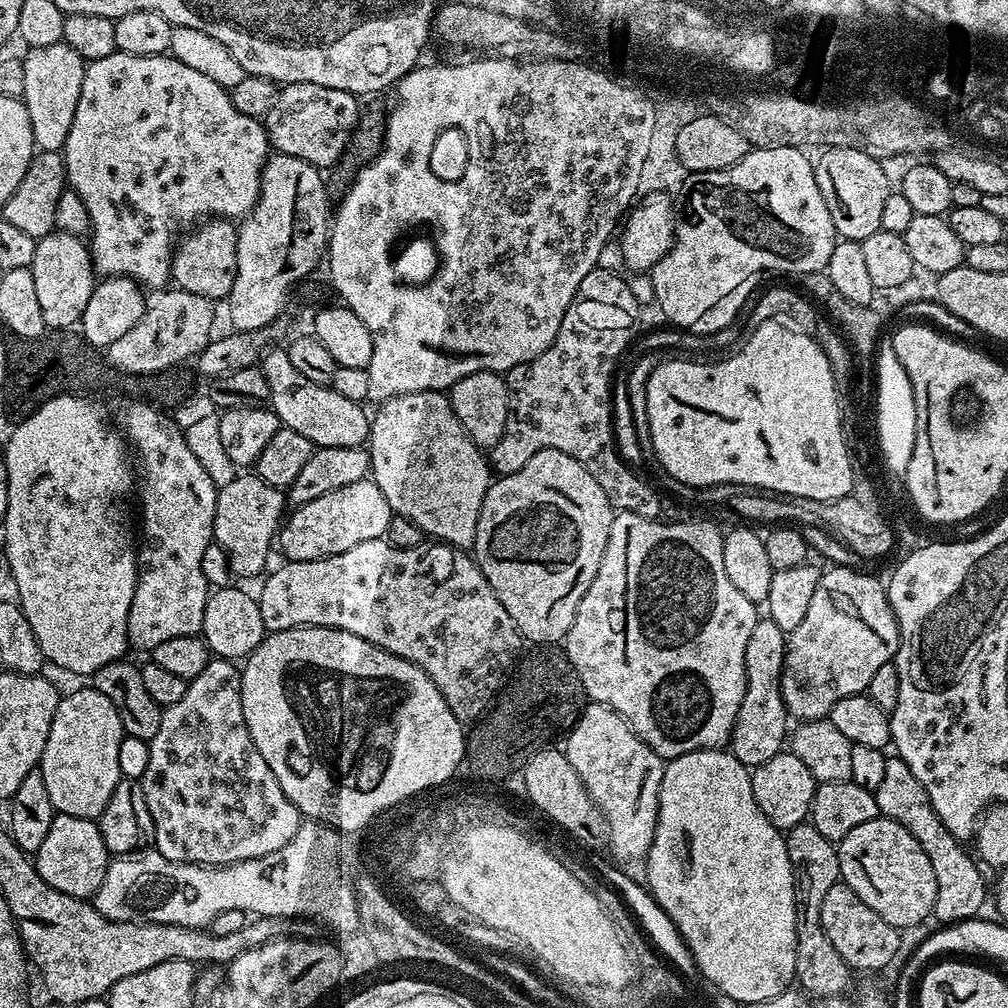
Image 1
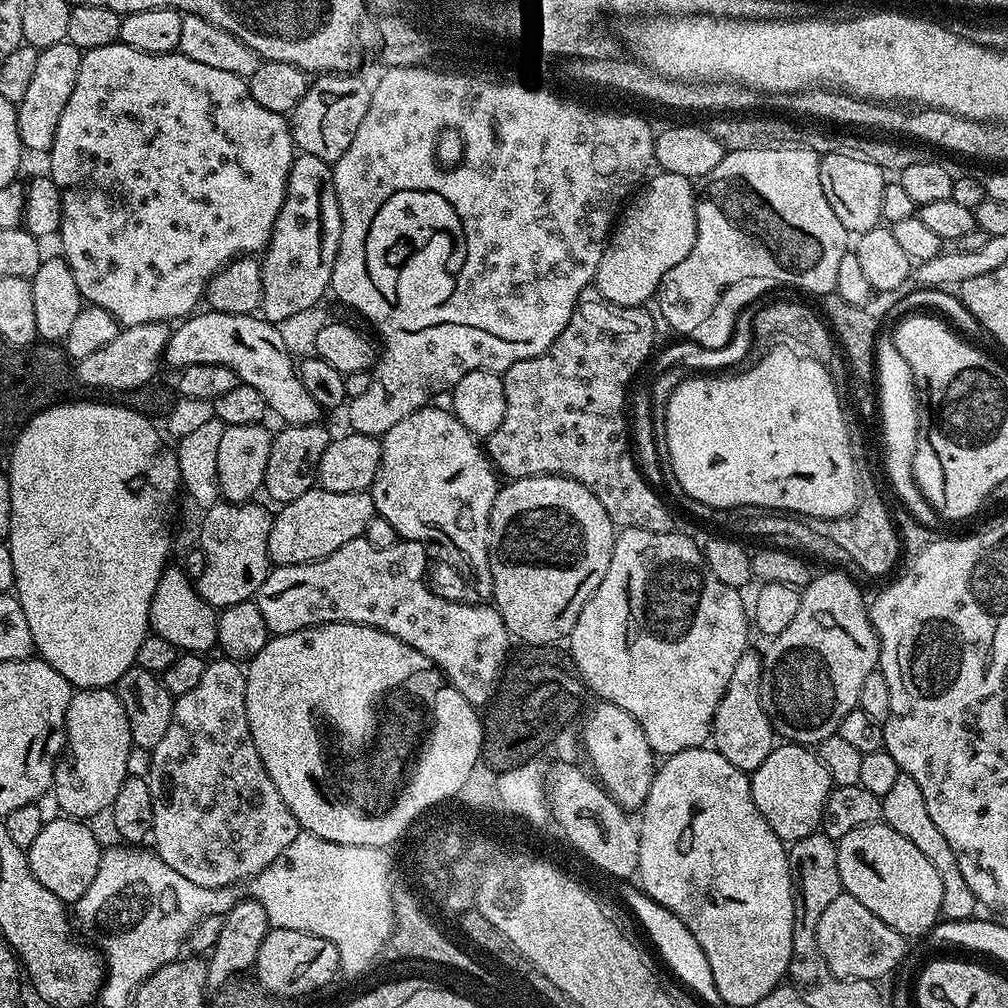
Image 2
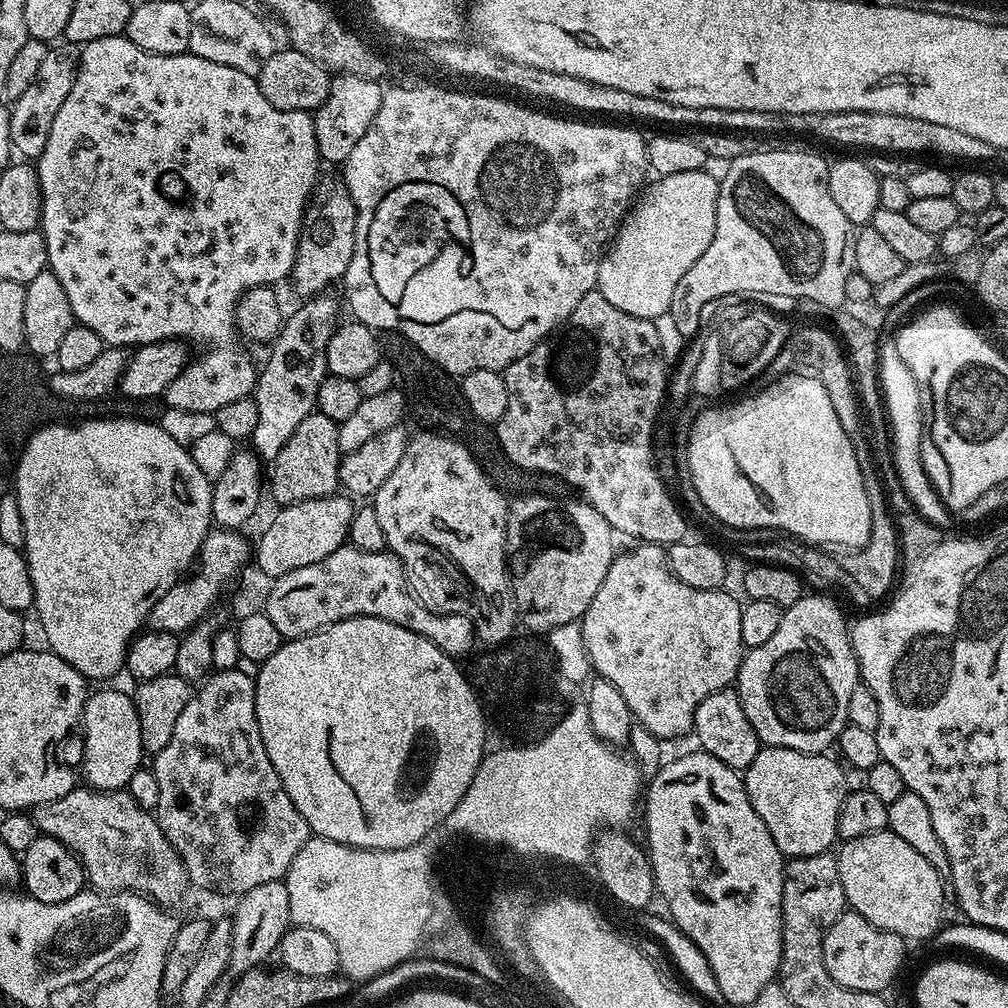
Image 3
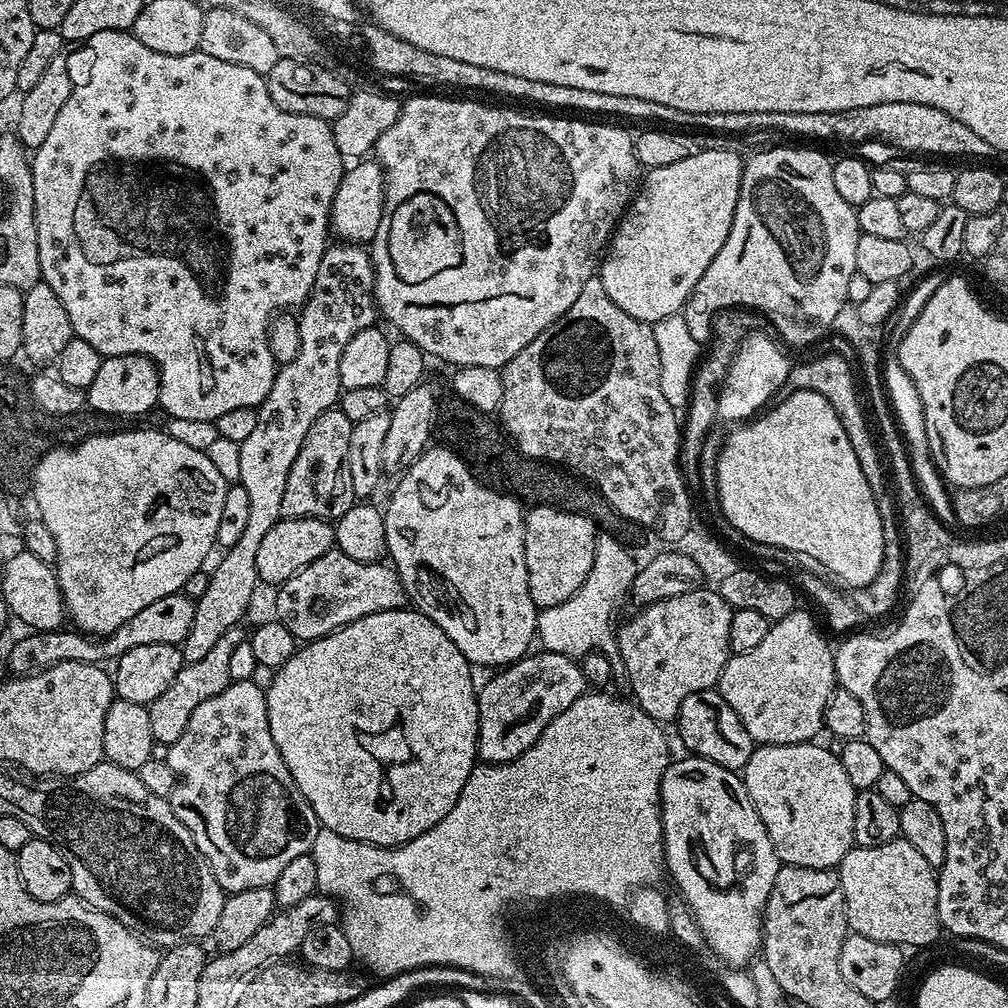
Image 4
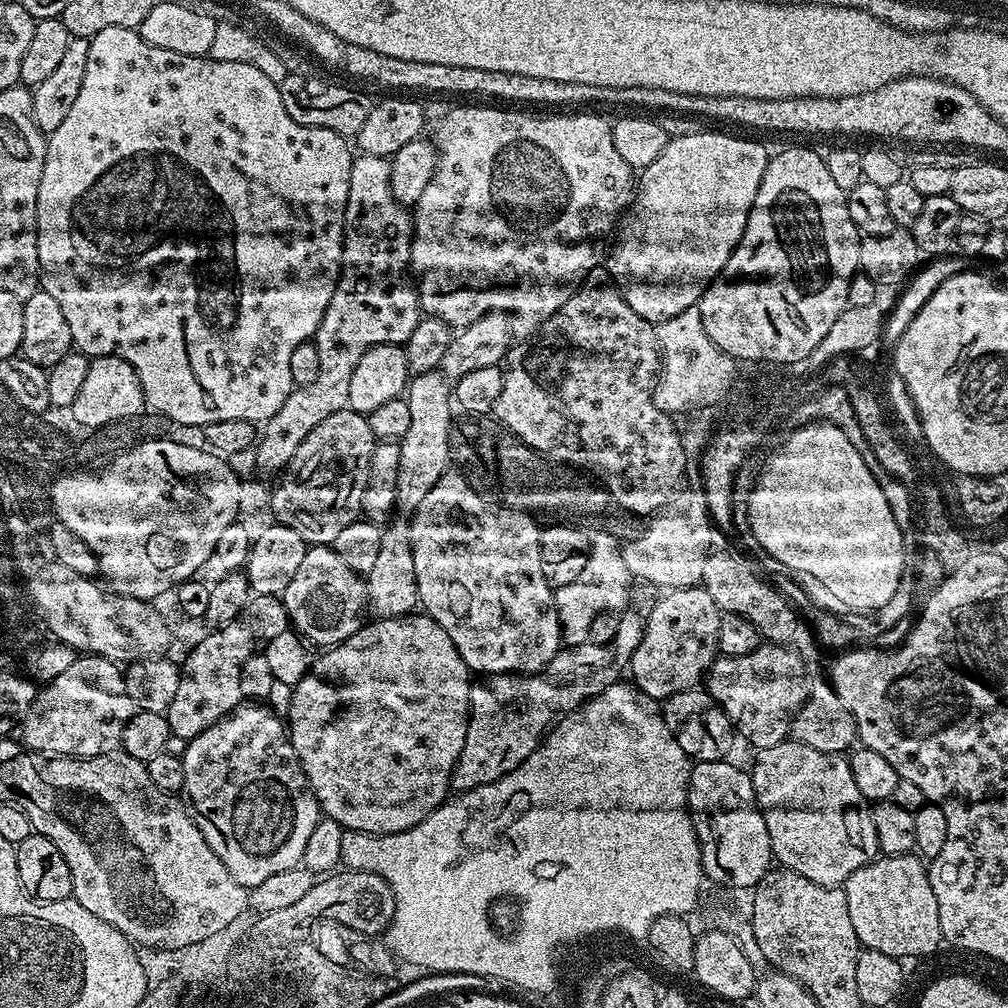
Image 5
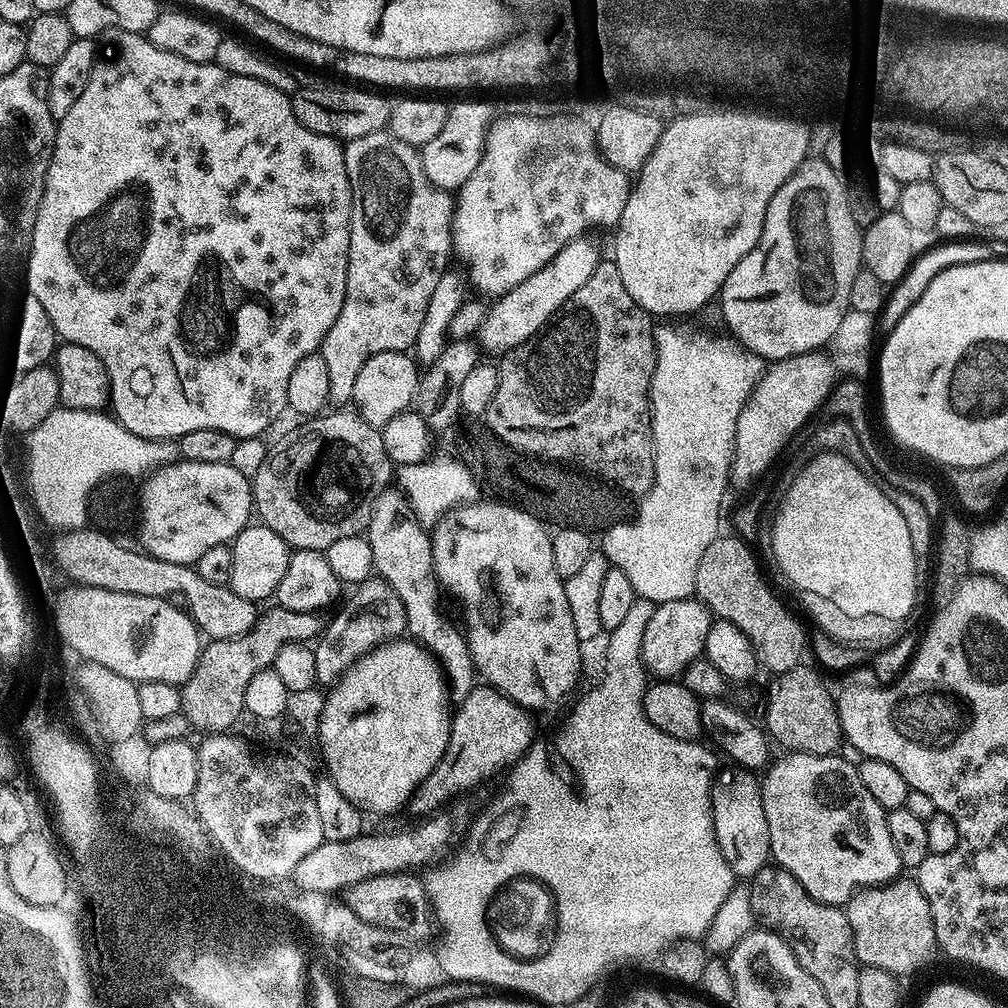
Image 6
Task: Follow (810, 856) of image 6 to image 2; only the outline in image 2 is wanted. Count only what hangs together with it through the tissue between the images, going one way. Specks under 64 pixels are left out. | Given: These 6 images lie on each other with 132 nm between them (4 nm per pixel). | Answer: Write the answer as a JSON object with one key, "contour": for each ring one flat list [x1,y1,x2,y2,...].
{"contour":[[791,742,777,743,766,762,751,773,750,779,754,806,758,806,762,818,766,818,770,830,774,830,780,840,801,840,819,829,822,810,834,783,827,766,811,747]]}

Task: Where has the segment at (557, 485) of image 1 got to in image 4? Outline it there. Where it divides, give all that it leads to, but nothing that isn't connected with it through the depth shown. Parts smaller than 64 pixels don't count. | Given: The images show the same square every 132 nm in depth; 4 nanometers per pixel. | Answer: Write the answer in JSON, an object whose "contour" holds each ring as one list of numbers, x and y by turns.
{"contour":[[537,504,527,509,524,517,524,545,526,546,526,570,530,598,534,598,537,609,558,606,558,602,566,602,586,582,586,574,590,574,590,566,594,566,594,546,598,529,596,521,577,512,566,512,562,508,551,508,545,504]]}

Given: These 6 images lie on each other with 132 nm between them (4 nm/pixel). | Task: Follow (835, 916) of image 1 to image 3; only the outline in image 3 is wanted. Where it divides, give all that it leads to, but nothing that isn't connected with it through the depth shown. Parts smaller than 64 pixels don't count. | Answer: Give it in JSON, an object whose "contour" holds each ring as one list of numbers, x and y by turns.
{"contour":[[846,910,836,919,834,926,830,926,830,930,826,930,826,938,822,942,822,958,826,962,826,970,830,974,830,978,834,978,834,982,838,982,838,986,846,986,850,990,859,992,883,993,884,988,891,986,892,979,899,974,900,967,904,964,904,948,906,948,906,941,898,934,890,934,890,930,882,930,878,926,866,922,866,918,862,918,862,914]]}

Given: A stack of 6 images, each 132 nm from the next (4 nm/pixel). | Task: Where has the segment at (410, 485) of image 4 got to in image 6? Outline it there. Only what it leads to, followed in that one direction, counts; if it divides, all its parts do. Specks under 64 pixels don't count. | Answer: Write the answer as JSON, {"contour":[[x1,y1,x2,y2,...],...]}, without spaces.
{"contour":[[465,502,449,508,431,529,434,570,446,590,464,607,464,624,472,661,477,673,491,687,529,710,552,708,572,692,580,676,582,641,570,618,564,580,554,566,552,537,545,521,513,504]]}

